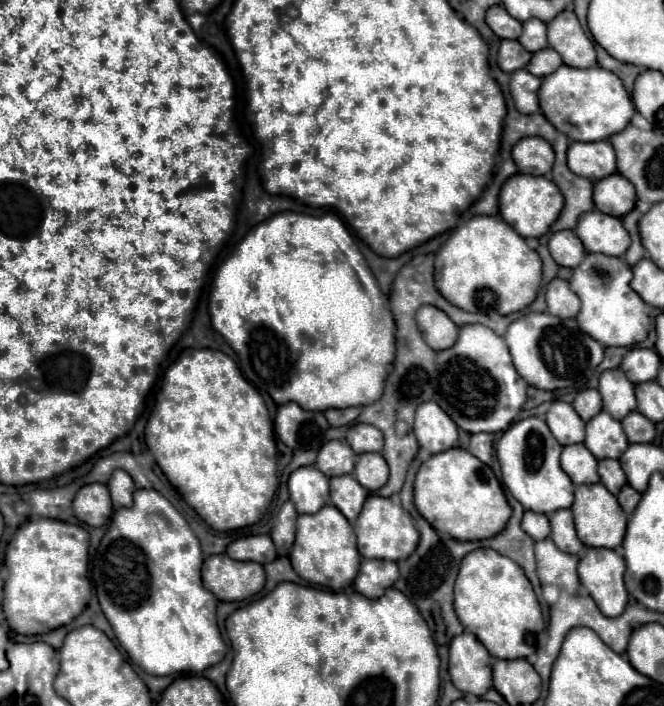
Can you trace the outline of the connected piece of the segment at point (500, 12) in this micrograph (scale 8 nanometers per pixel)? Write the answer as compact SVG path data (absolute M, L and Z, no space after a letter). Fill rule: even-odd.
M502 5L488 9L486 23L500 39L518 39L518 35L522 33L522 23L514 19Z

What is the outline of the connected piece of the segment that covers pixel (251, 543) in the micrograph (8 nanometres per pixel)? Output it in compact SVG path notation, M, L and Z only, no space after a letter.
M250 535L230 543L226 549L226 555L238 561L254 561L254 563L266 565L278 557L278 551L270 535Z

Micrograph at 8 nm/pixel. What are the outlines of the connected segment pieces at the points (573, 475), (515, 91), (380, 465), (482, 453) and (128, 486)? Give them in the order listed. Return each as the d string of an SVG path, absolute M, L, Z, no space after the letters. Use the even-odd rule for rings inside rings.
M582 443L564 447L562 469L570 475L570 479L576 485L598 483L600 475L596 471L596 467L598 467L598 459L594 459L594 455L590 455L590 451L586 451L586 447Z
M518 69L510 75L510 93L512 99L522 113L534 113L538 111L538 87L542 79L536 75L530 75L526 69Z
M380 453L360 455L352 475L368 491L378 491L388 481L388 463L384 461L384 457Z
M476 433L476 435L472 435L468 451L474 457L478 457L482 463L486 463L486 465L494 463L494 445L492 445L492 437L488 433Z
M122 469L114 471L110 481L108 481L108 489L110 489L112 503L116 509L118 507L130 507L132 493L134 493L134 481L126 471L122 471Z

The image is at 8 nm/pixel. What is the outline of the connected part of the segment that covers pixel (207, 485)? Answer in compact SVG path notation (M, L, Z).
M186 349L166 371L156 407L146 425L146 445L184 501L216 531L258 523L278 488L276 437L262 395L242 377L234 359L222 351Z

